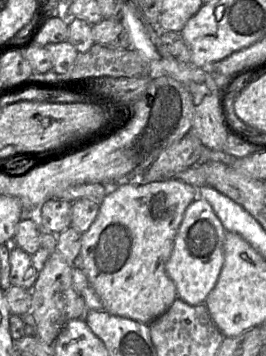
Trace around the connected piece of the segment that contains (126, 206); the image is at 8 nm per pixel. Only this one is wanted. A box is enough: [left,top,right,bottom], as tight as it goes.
[74,179,198,325]

